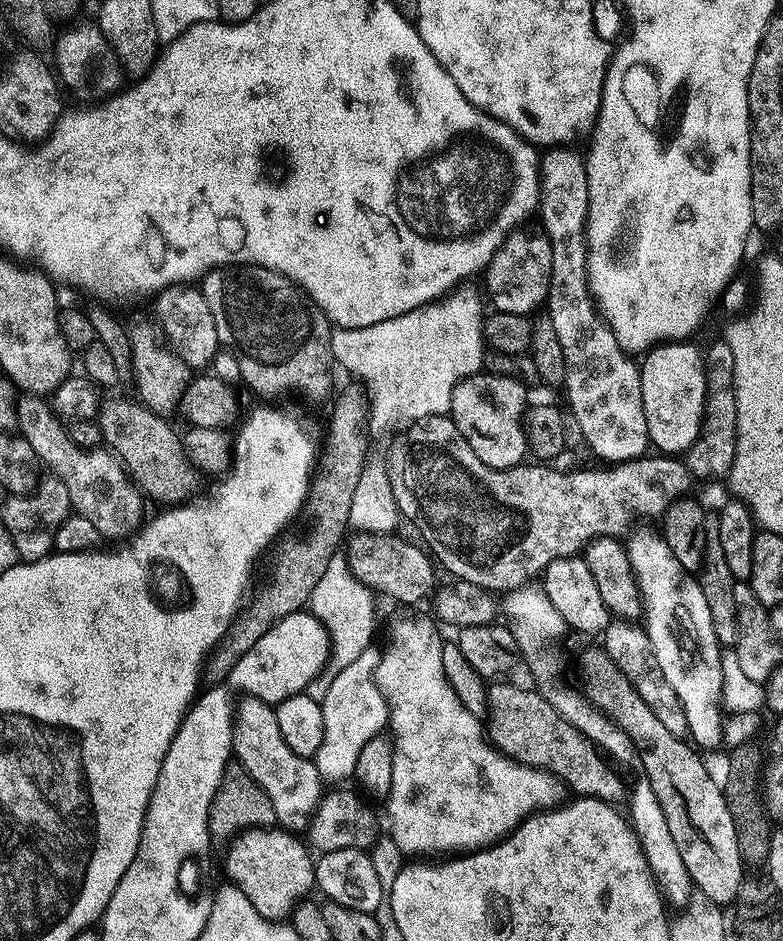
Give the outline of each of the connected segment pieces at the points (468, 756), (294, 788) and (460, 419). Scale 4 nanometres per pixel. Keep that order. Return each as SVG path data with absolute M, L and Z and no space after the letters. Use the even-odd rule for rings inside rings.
M404 624L392 636L392 646L383 651L378 666L376 667L376 684L384 692L384 698L390 705L390 730L394 735L393 750L393 777L390 781L390 790L386 797L388 803L388 820L392 823L390 835L395 844L400 847L401 853L408 852L444 852L440 854L467 854L473 850L479 850L512 832L525 819L537 810L547 810L561 803L562 795L566 788L550 772L530 768L516 763L505 755L496 751L483 737L482 724L471 712L465 711L456 692L448 684L444 676L442 666L442 654L440 653L441 641L436 641L432 628L428 624Z
M251 698L235 711L232 732L232 751L240 759L243 771L256 783L274 806L276 824L291 834L304 834L312 825L312 817L320 805L322 781L315 763L309 757L294 754L278 730L275 707L264 700ZM302 832L302 833L298 833Z
M499 374L467 376L464 380L458 382L458 386L454 386L450 419L458 426L462 438L466 438L466 442L470 442L470 450L474 450L474 454L478 454L478 458L486 466L491 468L515 468L517 464L525 463L530 452L526 431L526 409L530 404L530 401L528 402L528 392L529 389L512 376Z

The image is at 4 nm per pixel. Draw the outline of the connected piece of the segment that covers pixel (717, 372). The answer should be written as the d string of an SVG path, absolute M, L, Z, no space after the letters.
M720 342L704 355L706 370L706 398L704 399L704 418L698 437L688 448L686 463L688 471L697 481L723 481L734 466L736 457L736 435L738 434L738 402L734 390L734 353L727 342Z

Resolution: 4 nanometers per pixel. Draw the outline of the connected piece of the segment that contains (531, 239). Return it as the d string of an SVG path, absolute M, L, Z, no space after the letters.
M524 230L513 233L493 255L482 276L489 294L492 295L491 307L498 312L531 317L535 308L545 307L550 290L551 269L552 255L547 236L527 236Z

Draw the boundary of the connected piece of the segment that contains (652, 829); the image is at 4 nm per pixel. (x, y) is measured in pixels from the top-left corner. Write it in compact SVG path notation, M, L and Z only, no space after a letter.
M642 774L630 784L630 791L626 796L628 804L627 819L632 826L632 833L636 836L641 854L652 872L660 895L669 905L680 908L694 895L694 887L686 865L682 862L682 854L678 854L678 846L674 846L674 834L670 834L670 826L666 826L666 814L662 814L662 806L658 806L658 798L650 786L650 782Z

